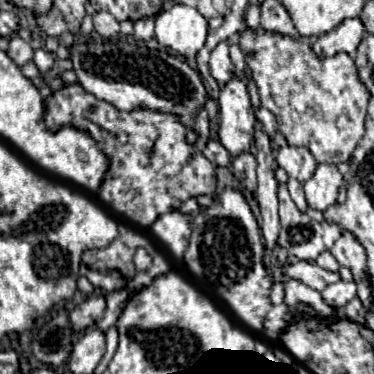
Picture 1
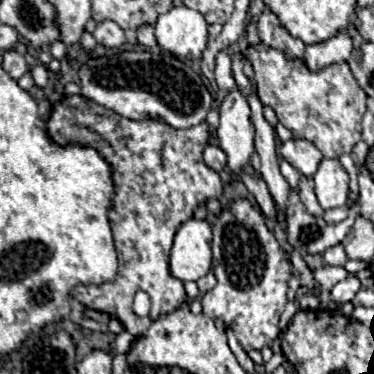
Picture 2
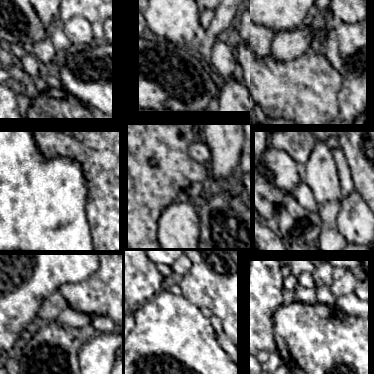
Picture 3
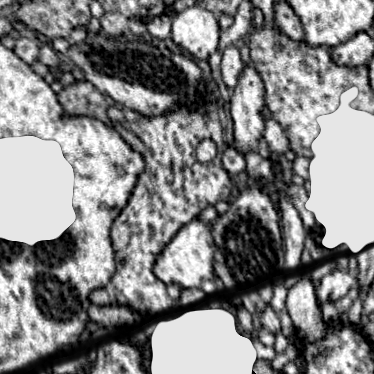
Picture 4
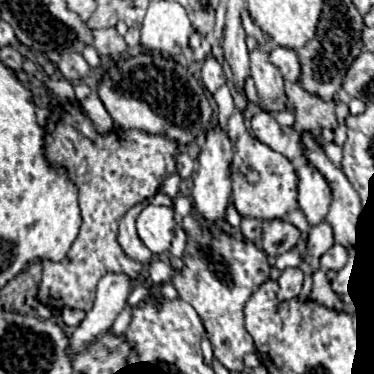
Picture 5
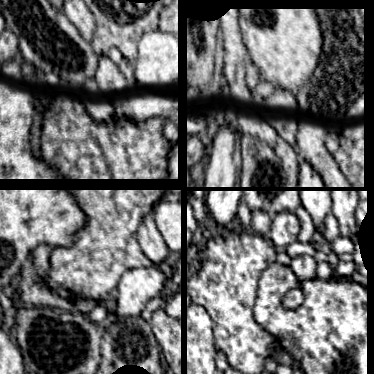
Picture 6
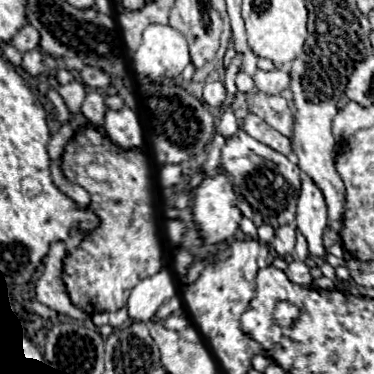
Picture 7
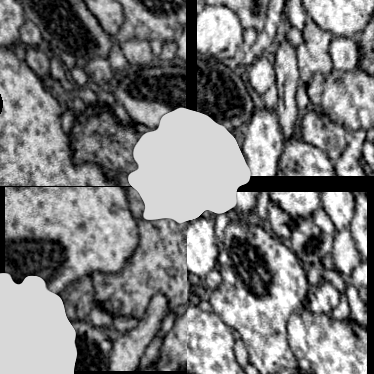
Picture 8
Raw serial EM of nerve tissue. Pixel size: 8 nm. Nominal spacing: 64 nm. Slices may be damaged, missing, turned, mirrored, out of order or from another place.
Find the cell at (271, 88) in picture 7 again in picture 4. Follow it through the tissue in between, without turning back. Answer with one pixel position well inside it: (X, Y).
(358, 51)

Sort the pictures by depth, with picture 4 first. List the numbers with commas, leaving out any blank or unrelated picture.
4, 1, 2, 3, 8, 5, 6, 7

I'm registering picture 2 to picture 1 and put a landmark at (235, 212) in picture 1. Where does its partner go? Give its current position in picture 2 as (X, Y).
(246, 212)

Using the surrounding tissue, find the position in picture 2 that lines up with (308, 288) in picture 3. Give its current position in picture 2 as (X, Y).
(315, 291)

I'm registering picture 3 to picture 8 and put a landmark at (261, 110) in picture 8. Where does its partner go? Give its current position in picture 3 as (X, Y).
(229, 93)

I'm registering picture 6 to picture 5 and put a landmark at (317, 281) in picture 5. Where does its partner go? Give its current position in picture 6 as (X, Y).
(332, 268)

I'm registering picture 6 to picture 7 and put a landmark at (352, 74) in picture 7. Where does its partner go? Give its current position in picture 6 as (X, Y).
(352, 106)

